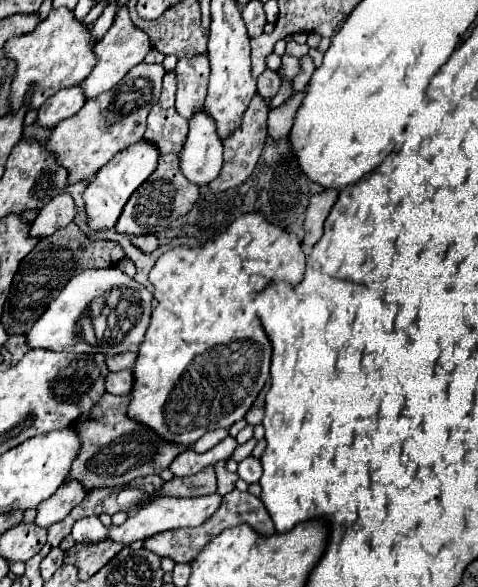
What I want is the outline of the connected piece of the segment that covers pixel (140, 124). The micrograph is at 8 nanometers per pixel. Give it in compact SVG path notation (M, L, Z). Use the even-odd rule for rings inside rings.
M141 62L139 66L131 68L115 88L95 98L89 98L75 116L61 120L53 128L53 134L47 140L47 148L53 154L57 154L59 164L69 170L69 184L93 176L119 150L143 138L147 126L147 114L161 94L163 76L165 68L161 64Z

